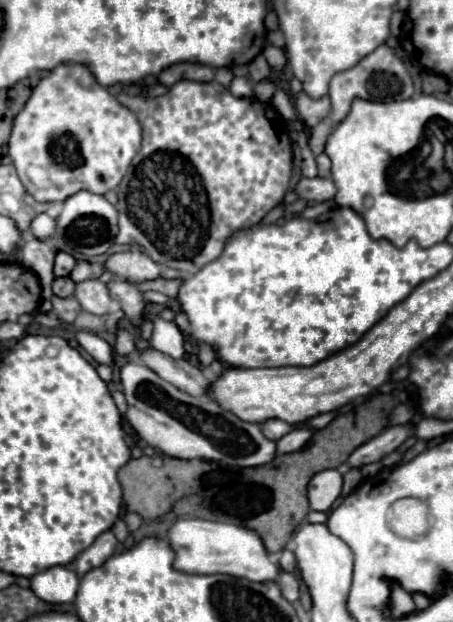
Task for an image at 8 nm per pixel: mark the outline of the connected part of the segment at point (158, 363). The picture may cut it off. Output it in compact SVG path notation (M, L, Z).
M144 348L138 352L138 356L140 356L142 364L148 366L150 370L154 370L160 378L164 378L166 382L174 384L176 388L180 388L192 396L204 396L210 386L210 380L202 374L202 370L192 366L184 358L176 360L154 348Z

